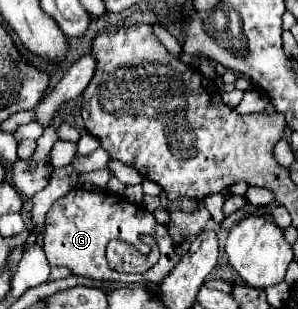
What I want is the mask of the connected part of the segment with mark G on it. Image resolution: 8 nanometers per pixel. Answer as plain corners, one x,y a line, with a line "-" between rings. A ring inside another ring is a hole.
73,188
67,196
59,198
47,212
43,248
49,266
65,266
75,276
89,276
95,280
111,280
121,284
161,284
161,280
177,264
177,250
173,248
169,230
163,224
159,224
151,212
143,212
141,206
127,202
123,196
111,192
89,192
83,188
-
145,236
155,238
161,250
161,258
151,270
147,270
145,274
121,274
109,268
105,258
105,246
109,240
121,238
137,246
143,254
149,254
151,246
145,242

